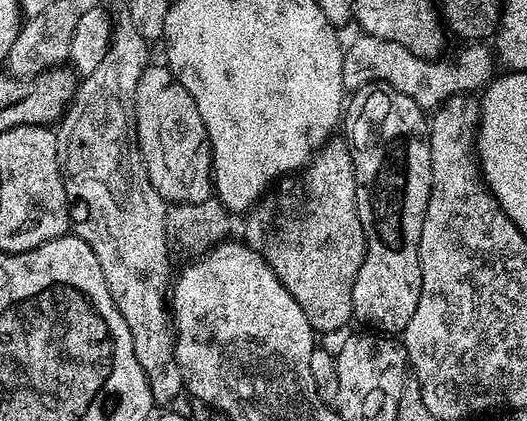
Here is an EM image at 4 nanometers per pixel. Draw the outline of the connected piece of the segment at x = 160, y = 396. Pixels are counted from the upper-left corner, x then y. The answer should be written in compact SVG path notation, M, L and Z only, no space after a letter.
M128 26L126 31L127 55L108 53L101 65L97 65L97 69L93 69L93 73L86 75L78 84L75 98L58 124L59 169L63 172L71 227L74 234L84 239L93 253L97 253L97 261L101 261L105 285L109 285L109 293L125 319L125 325L129 325L135 356L149 381L151 398L156 404L171 403L179 394L184 394L185 388L183 374L175 360L176 330L169 310L169 284L173 271L171 275L172 252L167 242L168 204L159 196L157 189L153 189L139 151L139 140L135 138L135 90L149 65L149 43L134 27Z

